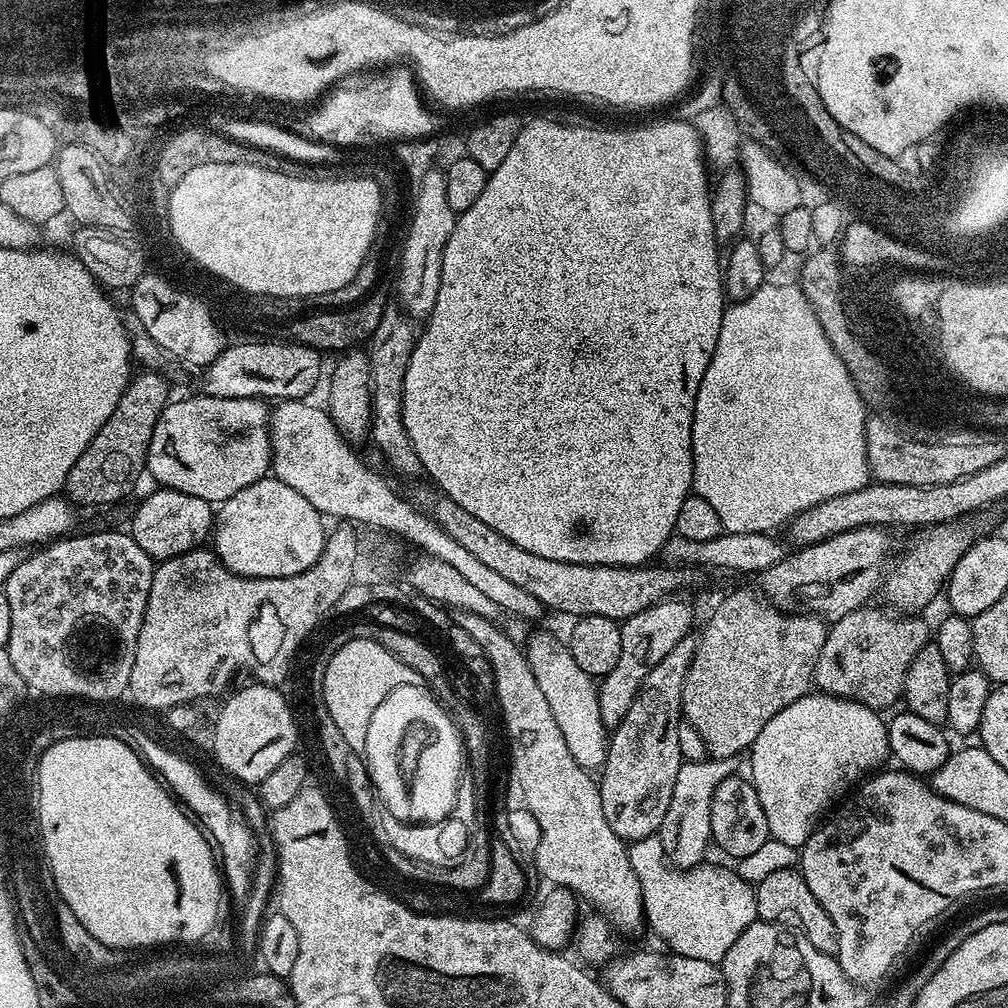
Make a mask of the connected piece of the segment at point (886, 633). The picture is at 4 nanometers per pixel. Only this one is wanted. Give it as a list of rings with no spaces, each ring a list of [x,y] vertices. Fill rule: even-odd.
[[[865,606],[846,614],[828,628],[814,677],[815,687],[823,695],[857,700],[877,710],[885,710],[903,697],[906,670],[914,654],[929,643],[930,628],[916,620],[920,618],[915,615],[888,612]]]

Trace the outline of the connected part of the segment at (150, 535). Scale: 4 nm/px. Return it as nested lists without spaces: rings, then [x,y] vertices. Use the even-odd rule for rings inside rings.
[[[157,487],[136,508],[132,516],[130,534],[153,562],[169,560],[178,554],[201,547],[214,528],[214,506],[206,498],[182,494],[178,490]]]

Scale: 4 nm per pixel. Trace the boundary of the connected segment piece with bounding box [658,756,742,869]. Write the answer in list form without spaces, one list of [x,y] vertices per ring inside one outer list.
[[[727,756],[724,760],[715,758],[700,761],[683,761],[679,768],[677,781],[674,782],[673,797],[670,798],[669,809],[662,820],[659,837],[664,855],[669,863],[682,869],[699,865],[710,848],[712,827],[710,826],[710,806],[713,802],[714,790],[728,776],[735,775],[740,769],[740,756]]]

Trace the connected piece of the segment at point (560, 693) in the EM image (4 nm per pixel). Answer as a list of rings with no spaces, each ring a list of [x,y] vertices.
[[[536,632],[532,636],[532,645],[527,645],[526,655],[530,662],[534,678],[537,679],[550,710],[553,711],[554,722],[557,723],[570,749],[574,760],[589,770],[601,769],[608,756],[608,730],[601,720],[598,710],[597,685],[570,654],[567,643],[548,632]]]

